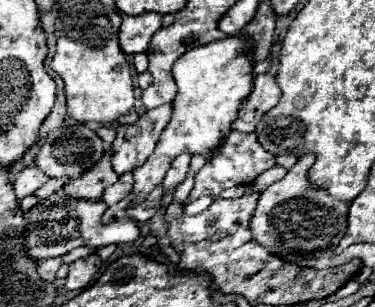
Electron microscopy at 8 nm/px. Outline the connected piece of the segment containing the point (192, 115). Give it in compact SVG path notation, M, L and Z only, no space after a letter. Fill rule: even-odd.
M236 34L190 50L176 60L172 72L178 86L172 122L168 122L168 126L164 128L162 140L158 140L152 156L144 162L144 166L138 166L134 170L134 194L140 202L162 182L172 160L180 152L190 150L192 154L212 156L220 148L220 142L224 142L226 134L230 134L230 124L252 92L254 56L244 36Z

